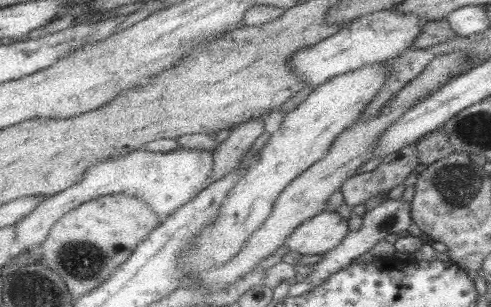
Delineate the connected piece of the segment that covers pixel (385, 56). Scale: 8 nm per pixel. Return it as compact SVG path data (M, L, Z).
M396 7L380 10L351 21L351 25L347 25L319 44L297 51L293 55L293 61L289 61L289 66L293 66L293 72L308 87L315 89L339 74L347 74L364 66L400 57L405 50L412 47L417 37L421 36L425 22L425 18L417 14L399 12Z

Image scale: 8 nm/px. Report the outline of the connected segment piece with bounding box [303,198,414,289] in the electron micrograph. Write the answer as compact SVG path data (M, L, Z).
M399 198L396 200L386 200L381 206L377 206L375 210L368 210L363 216L363 224L359 230L351 230L344 242L333 251L329 250L318 263L314 264L314 270L306 276L305 279L313 289L317 289L322 282L326 282L333 274L337 274L341 270L348 268L355 261L358 262L358 257L370 252L371 248L384 240L385 236L404 235L407 228L411 226L413 221L411 215L411 206L409 202L403 202Z

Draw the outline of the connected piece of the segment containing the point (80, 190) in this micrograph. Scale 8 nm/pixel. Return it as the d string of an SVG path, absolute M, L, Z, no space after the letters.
M179 148L171 152L136 150L126 155L111 157L105 162L89 168L83 180L63 190L60 194L44 200L41 206L24 220L16 224L18 252L26 252L29 246L41 245L47 241L48 234L65 214L97 197L111 194L125 194L142 198L163 218L177 213L202 193L212 181L216 159L213 151Z

